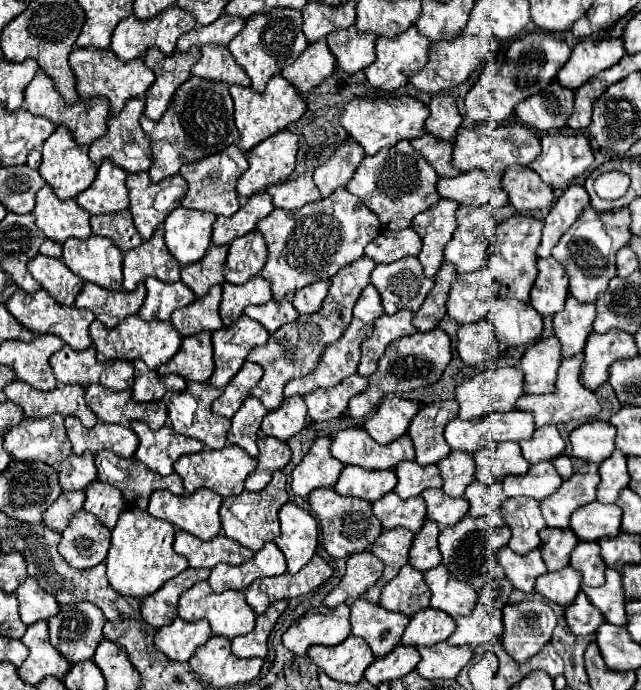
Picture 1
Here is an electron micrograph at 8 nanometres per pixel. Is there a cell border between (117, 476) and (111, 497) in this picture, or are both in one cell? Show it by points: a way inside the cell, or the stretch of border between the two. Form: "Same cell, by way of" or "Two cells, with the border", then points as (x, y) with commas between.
Two cells, with the border (97, 480), (111, 484), (119, 489), (123, 494), (127, 507)

